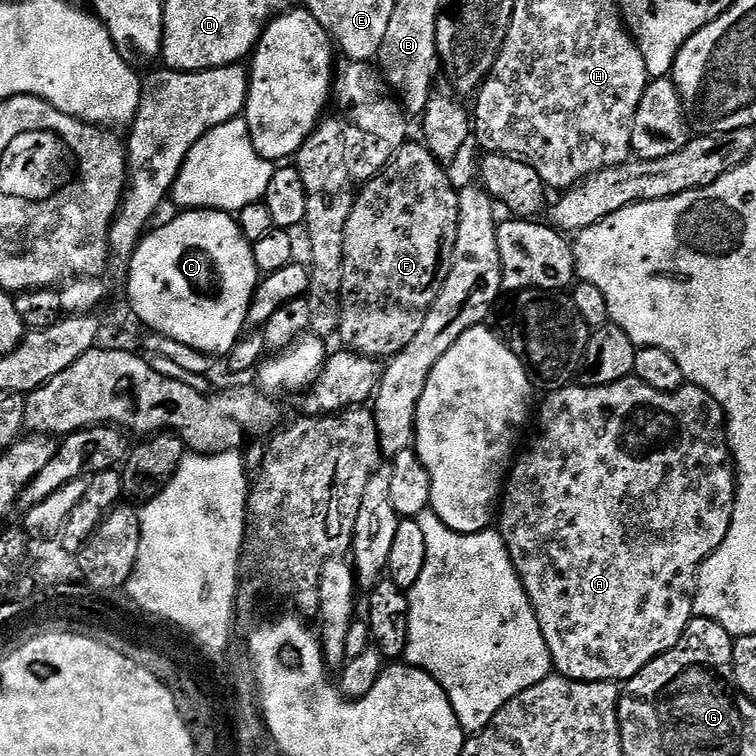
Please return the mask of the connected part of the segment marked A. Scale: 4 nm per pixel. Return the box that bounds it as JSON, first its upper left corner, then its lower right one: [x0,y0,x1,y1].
[498,378,736,682]

